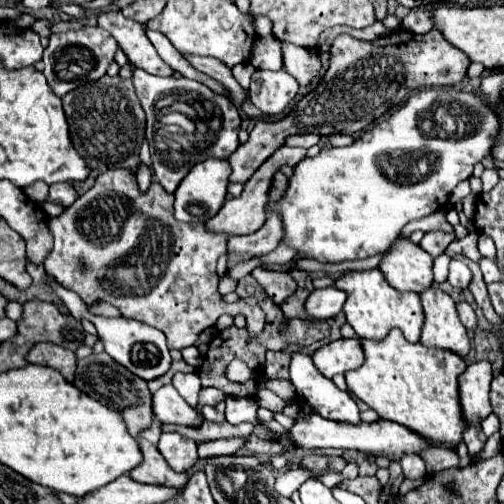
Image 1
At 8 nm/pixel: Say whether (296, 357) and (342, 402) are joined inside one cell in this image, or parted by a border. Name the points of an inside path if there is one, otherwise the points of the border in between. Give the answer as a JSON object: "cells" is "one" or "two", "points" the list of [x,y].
{"cells":"one","points":[[313,383]]}

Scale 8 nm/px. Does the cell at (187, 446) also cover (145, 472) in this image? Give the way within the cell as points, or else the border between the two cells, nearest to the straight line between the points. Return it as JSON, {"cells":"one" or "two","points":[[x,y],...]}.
{"cells":"two","points":[[157,445],[159,452],[174,471],[178,471],[178,473],[190,472]]}

